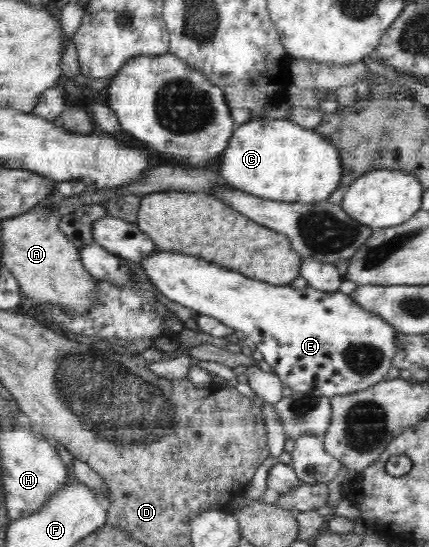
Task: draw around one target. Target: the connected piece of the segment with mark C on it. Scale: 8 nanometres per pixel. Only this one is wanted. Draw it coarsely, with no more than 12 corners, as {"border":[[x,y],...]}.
{"border":[[290,119],[234,128],[218,172],[253,196],[314,204],[339,149]]}

